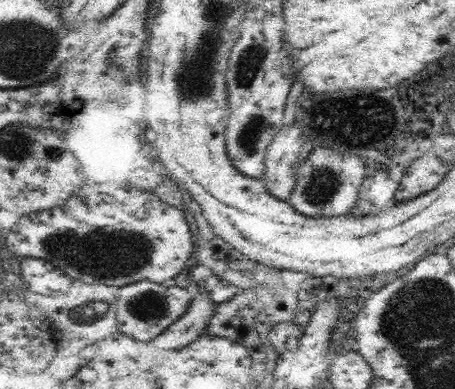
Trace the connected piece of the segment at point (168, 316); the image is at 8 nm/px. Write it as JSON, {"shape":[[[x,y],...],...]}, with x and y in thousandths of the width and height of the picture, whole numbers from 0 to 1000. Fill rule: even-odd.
{"shape":[[[312,720],[255,743],[257,848],[303,877],[330,879],[369,848],[369,841],[413,799],[424,763],[402,720],[387,728],[349,730]]]}

